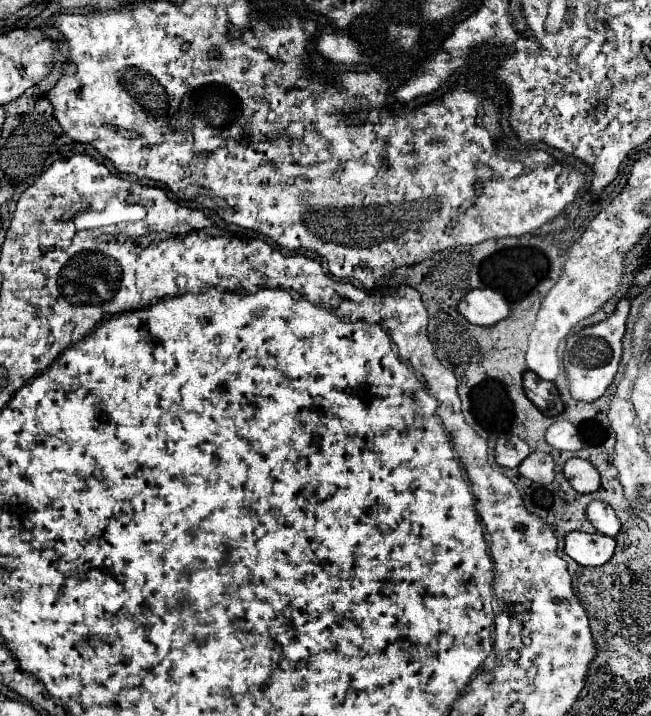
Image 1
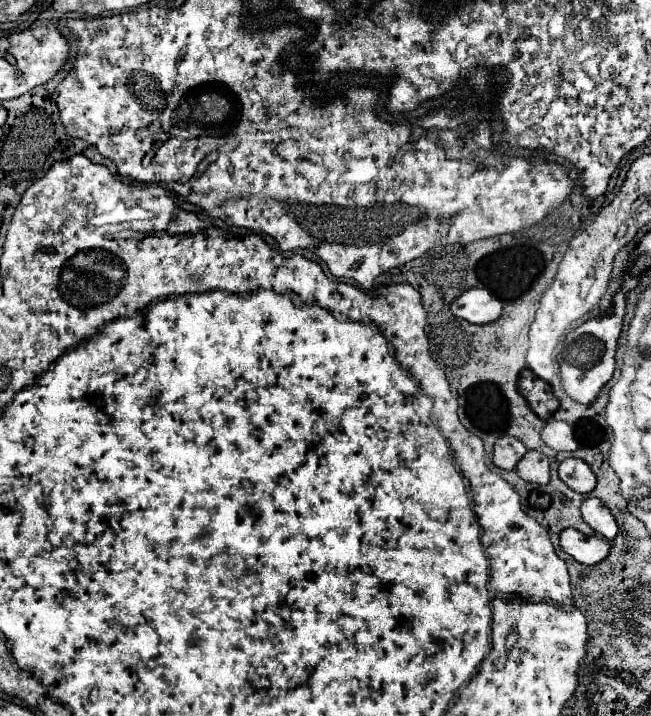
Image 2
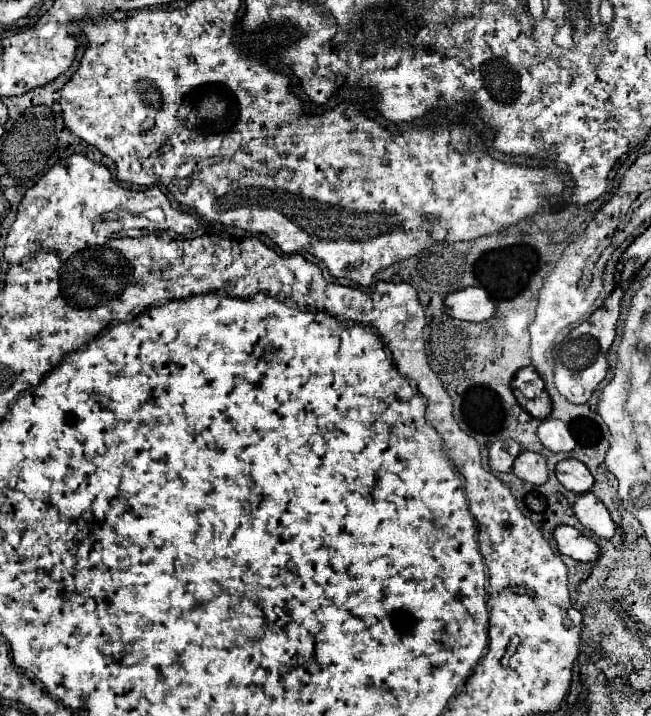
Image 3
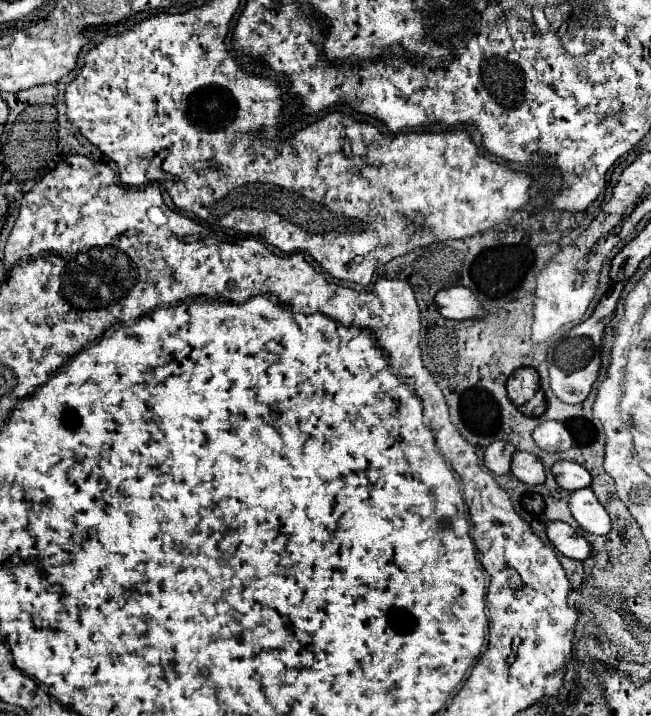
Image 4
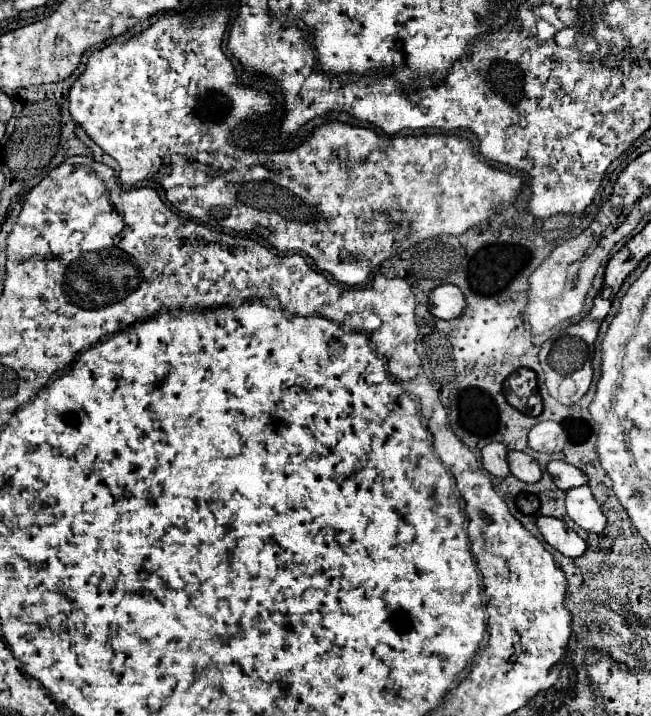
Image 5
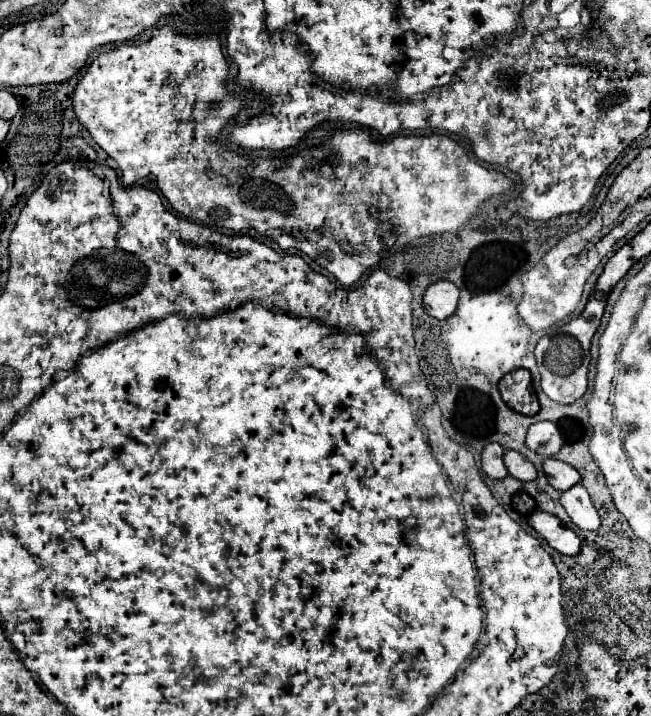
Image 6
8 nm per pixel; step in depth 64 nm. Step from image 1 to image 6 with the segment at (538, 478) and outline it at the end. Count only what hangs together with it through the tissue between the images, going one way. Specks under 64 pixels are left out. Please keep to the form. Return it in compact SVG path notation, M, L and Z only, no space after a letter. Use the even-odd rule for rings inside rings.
M506 450L504 452L504 464L506 464L510 476L514 476L522 482L530 482L530 480L538 478L538 472L536 472L534 464L524 454L520 454L516 450Z

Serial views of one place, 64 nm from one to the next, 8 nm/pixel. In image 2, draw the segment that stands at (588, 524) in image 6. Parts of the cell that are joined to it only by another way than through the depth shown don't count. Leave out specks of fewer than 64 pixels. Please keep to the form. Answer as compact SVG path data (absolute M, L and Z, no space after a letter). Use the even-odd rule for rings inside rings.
M598 498L584 500L580 514L594 528L596 534L600 534L608 540L612 540L618 534L618 524L616 524L612 512L608 510L608 506L602 500L598 500Z

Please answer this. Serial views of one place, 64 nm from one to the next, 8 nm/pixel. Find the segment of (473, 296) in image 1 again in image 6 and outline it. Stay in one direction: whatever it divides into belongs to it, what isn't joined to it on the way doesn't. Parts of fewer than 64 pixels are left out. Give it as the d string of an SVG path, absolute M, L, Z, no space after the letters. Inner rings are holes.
M440 280L426 290L424 310L426 310L426 314L430 314L438 320L446 320L456 312L458 296L460 296L460 292L452 282Z

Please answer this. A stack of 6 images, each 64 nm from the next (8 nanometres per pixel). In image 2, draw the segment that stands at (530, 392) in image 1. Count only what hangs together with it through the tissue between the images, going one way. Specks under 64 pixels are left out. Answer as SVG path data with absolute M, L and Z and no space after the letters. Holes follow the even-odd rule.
M522 370L520 380L518 380L518 390L520 394L528 400L528 404L532 406L532 410L536 410L536 414L544 420L552 418L552 414L560 408L560 402L556 400L552 388L548 382L540 380L532 370Z

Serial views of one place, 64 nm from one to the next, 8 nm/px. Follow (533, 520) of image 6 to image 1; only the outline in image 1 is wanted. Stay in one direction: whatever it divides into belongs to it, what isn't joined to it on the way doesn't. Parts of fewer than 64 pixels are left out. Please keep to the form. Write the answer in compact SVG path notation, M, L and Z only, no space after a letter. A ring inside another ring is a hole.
M568 532L564 552L580 566L602 566L612 558L614 548L616 542L610 536Z

